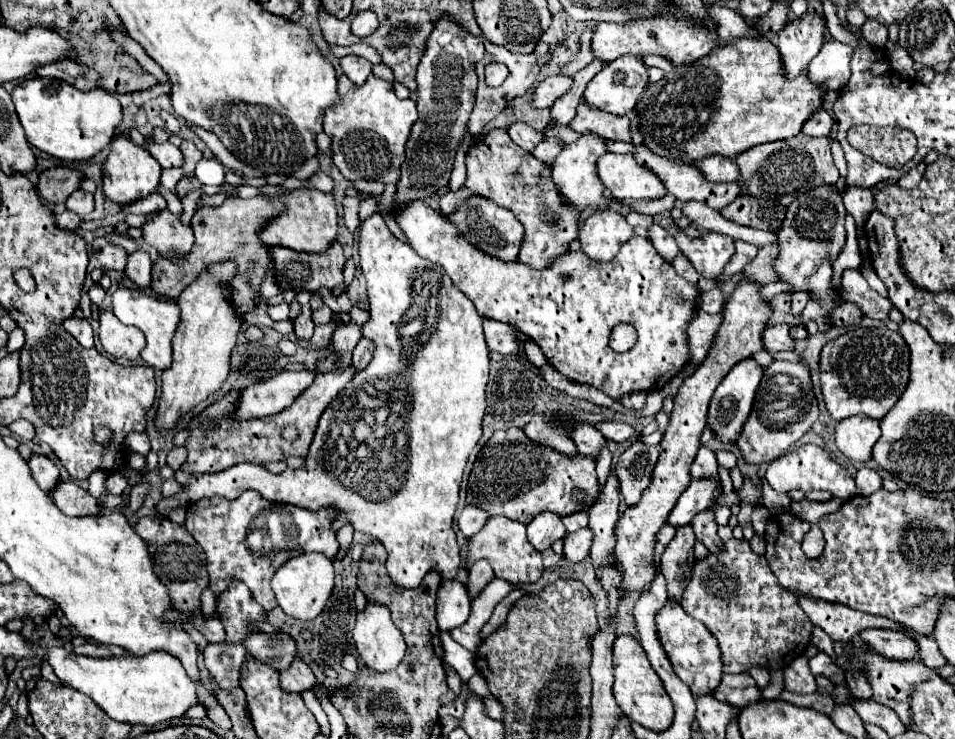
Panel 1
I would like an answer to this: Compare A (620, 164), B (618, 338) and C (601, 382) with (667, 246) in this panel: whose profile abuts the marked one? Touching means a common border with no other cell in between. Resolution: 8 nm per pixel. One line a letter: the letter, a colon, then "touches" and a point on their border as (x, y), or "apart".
A: apart
B: apart
C: touches (657, 251)

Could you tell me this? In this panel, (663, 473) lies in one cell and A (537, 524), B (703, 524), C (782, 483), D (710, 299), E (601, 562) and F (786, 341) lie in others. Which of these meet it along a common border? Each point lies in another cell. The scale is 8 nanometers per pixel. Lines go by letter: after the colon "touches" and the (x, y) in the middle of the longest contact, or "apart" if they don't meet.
A: apart
B: apart
C: apart
D: touches (724, 304)
E: touches (614, 540)
F: touches (760, 336)

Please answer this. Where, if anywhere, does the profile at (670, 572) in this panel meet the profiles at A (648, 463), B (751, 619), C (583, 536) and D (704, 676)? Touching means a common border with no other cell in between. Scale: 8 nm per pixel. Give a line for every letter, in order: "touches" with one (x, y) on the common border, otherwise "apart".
A: apart
B: touches (688, 580)
C: apart
D: touches (674, 598)

